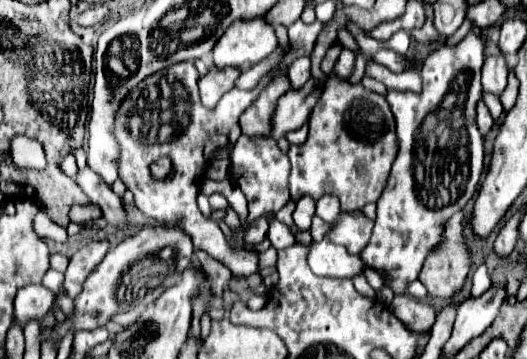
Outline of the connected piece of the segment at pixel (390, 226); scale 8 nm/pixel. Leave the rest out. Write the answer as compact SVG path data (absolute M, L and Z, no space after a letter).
M468 34L456 46L442 44L422 64L422 80L424 80L422 94L396 92L396 90L390 90L386 94L386 100L396 118L400 152L394 160L386 190L378 200L374 234L360 256L368 266L384 272L392 280L394 294L404 294L406 284L418 278L426 254L442 240L444 222L454 212L462 210L476 192L484 168L484 146L482 136L476 128L476 102L482 98L482 84L480 84L480 68L484 64L482 48L484 48L482 40L476 34Z

